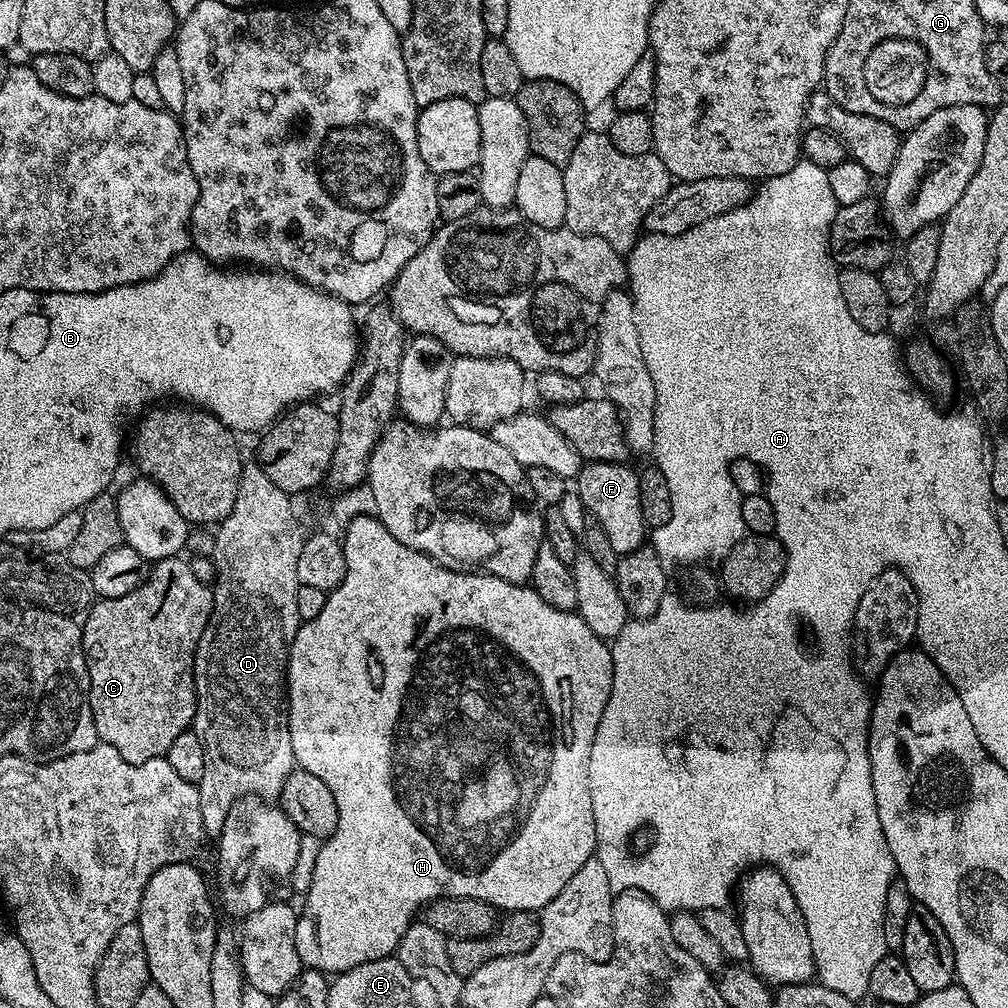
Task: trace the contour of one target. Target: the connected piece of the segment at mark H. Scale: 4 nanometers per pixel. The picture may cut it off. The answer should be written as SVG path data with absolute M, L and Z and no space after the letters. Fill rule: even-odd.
M375 515L358 516L349 521L342 532L342 543L346 554L346 578L342 578L342 582L333 592L327 593L322 612L312 621L301 623L288 655L286 689L290 742L294 746L297 765L305 768L310 774L315 774L317 778L322 778L322 782L330 786L330 794L334 794L334 802L338 802L338 830L334 830L332 837L321 843L318 858L314 862L314 876L310 878L308 891L302 896L304 909L301 907L296 917L296 949L300 955L301 965L305 969L325 974L339 974L354 966L362 966L366 962L389 959L399 946L402 934L406 934L406 930L417 919L421 909L440 897L469 896L492 904L497 910L503 910L505 913L543 910L559 894L562 886L566 886L566 882L570 882L570 878L574 878L574 874L582 870L584 863L593 859L596 850L596 823L590 802L590 750L594 746L594 734L598 730L602 710L606 710L606 702L610 698L612 689L611 647L590 630L579 614L575 611L558 610L550 606L550 602L542 602L540 595L528 584L506 582L497 576L485 576L482 572L455 572L444 568L426 554L418 550L410 550L410 546L402 546L402 542L398 542L398 538L394 538L394 534L390 534L390 530L386 530L386 526L381 520L376 519Z

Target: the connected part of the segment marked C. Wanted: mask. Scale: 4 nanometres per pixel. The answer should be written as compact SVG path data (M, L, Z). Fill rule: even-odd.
M179 555L168 556L164 560L157 560L149 567L148 577L138 586L138 590L130 590L130 594L122 594L122 598L110 598L109 600L97 599L91 610L88 611L86 626L84 627L84 657L88 667L88 677L90 678L90 706L92 707L92 717L96 727L96 739L101 744L114 746L118 754L131 764L141 764L167 757L170 746L174 743L174 738L178 734L189 731L192 727L192 719L196 713L196 682L192 679L192 663L198 650L198 642L202 638L202 630L206 630L208 619L212 613L212 593L213 589L209 585L198 582L194 578L194 570L187 559Z

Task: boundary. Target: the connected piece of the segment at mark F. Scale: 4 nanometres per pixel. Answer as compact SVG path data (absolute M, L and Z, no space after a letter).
M588 462L575 477L574 491L580 496L591 519L599 524L610 541L610 546L617 557L630 554L634 550L645 547L646 525L642 518L642 498L638 498L638 482L640 477L637 469L627 468L627 463L606 464Z

